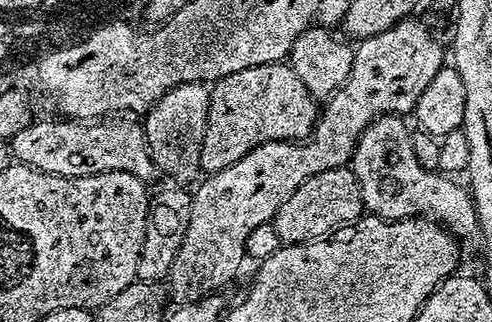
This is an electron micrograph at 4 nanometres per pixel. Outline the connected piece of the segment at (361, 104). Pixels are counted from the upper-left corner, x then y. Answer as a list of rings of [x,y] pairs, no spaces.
[[[417,17],[403,19],[396,23],[386,33],[378,33],[369,39],[359,40],[355,48],[356,56],[350,71],[350,77],[327,102],[328,108],[323,108],[322,117],[317,118],[316,130],[303,141],[270,141],[258,145],[242,161],[234,161],[226,169],[208,175],[199,180],[200,188],[192,191],[190,205],[190,225],[186,225],[186,237],[182,237],[182,245],[172,262],[170,280],[176,290],[177,300],[195,301],[219,292],[240,271],[240,266],[246,262],[247,242],[250,233],[263,223],[275,220],[278,209],[286,205],[290,193],[302,185],[302,181],[310,181],[314,173],[326,173],[326,169],[338,169],[351,160],[362,133],[380,115],[407,116],[415,112],[418,97],[426,90],[426,85],[434,81],[434,75],[446,63],[446,47],[436,40],[436,35]]]

